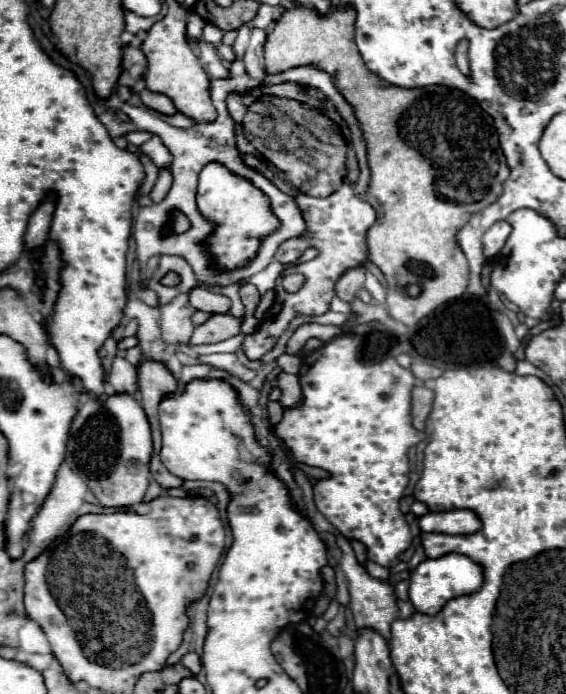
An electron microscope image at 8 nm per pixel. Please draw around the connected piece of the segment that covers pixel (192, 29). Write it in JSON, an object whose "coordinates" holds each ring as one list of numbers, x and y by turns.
{"coordinates":[[195,12,189,14,189,20,187,20,187,40,189,42,199,42,201,40,203,24,205,24,205,20,199,18]]}

